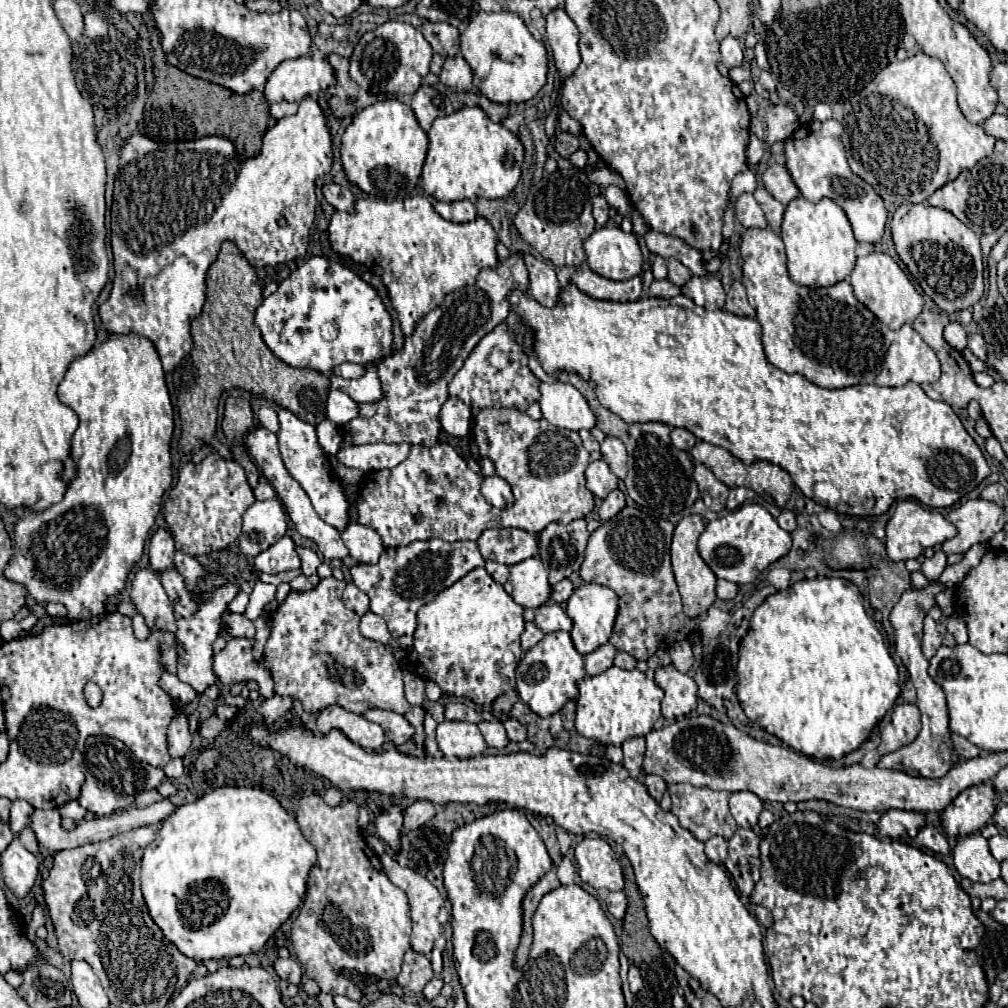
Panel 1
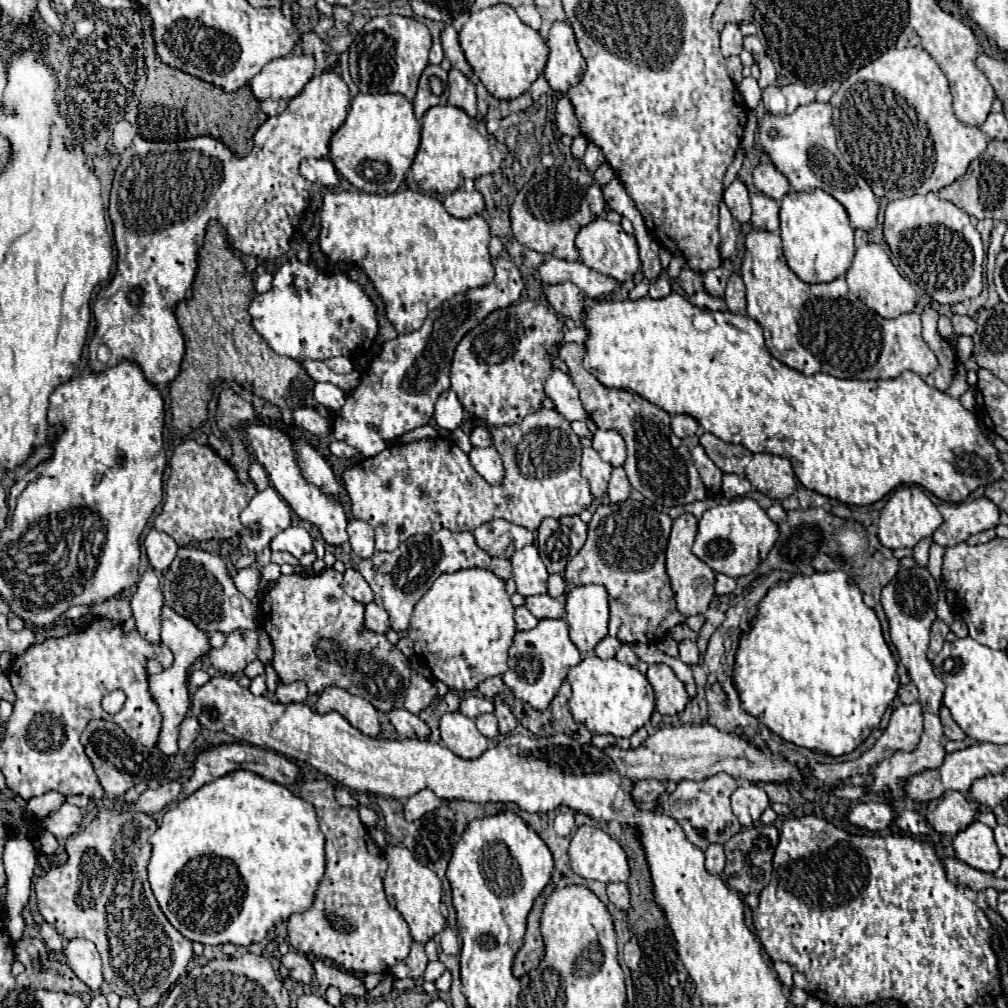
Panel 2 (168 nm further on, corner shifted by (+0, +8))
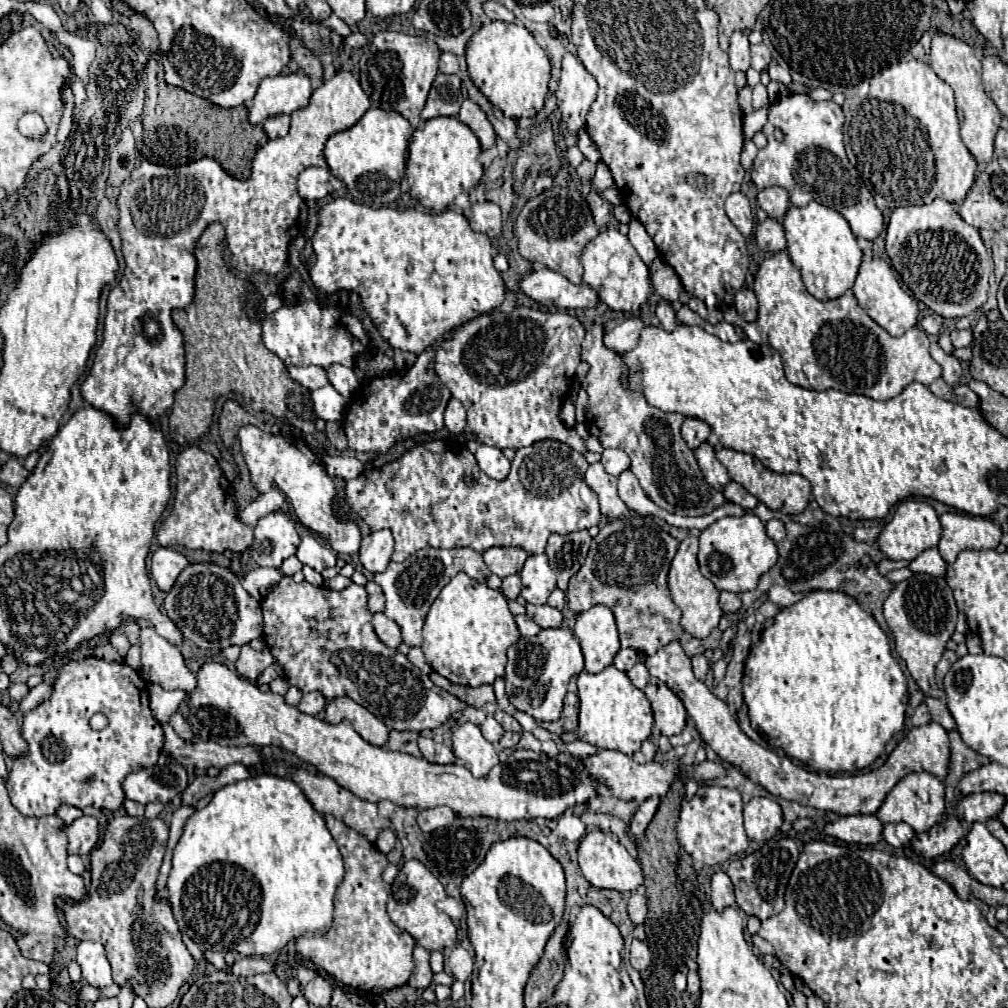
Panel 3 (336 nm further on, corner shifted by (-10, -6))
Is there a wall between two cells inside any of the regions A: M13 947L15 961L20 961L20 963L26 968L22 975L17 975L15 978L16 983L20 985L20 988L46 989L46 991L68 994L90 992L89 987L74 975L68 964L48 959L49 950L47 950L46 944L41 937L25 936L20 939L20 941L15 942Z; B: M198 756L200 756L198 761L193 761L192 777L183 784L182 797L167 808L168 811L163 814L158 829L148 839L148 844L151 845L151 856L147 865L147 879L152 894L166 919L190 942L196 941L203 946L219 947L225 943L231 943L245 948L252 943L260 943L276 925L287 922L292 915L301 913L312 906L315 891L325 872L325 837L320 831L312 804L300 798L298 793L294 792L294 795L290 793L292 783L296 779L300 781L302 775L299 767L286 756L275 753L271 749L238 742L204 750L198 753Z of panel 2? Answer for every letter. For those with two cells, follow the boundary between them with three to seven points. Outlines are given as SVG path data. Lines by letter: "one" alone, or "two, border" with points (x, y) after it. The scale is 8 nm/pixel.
A: one
B: two, border (290, 787), (265, 778), (255, 772), (238, 769), (206, 782), (194, 792), (182, 797)

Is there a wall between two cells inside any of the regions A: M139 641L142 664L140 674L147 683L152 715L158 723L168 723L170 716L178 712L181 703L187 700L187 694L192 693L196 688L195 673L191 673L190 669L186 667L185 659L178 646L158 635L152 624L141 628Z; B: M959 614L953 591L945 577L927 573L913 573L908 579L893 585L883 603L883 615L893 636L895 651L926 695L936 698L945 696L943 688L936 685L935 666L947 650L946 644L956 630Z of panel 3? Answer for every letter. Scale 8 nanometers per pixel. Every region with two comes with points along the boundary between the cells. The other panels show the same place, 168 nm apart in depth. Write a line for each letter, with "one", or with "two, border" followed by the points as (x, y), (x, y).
A: two, border (147, 686), (154, 683), (166, 689), (179, 689), (187, 693)
B: one

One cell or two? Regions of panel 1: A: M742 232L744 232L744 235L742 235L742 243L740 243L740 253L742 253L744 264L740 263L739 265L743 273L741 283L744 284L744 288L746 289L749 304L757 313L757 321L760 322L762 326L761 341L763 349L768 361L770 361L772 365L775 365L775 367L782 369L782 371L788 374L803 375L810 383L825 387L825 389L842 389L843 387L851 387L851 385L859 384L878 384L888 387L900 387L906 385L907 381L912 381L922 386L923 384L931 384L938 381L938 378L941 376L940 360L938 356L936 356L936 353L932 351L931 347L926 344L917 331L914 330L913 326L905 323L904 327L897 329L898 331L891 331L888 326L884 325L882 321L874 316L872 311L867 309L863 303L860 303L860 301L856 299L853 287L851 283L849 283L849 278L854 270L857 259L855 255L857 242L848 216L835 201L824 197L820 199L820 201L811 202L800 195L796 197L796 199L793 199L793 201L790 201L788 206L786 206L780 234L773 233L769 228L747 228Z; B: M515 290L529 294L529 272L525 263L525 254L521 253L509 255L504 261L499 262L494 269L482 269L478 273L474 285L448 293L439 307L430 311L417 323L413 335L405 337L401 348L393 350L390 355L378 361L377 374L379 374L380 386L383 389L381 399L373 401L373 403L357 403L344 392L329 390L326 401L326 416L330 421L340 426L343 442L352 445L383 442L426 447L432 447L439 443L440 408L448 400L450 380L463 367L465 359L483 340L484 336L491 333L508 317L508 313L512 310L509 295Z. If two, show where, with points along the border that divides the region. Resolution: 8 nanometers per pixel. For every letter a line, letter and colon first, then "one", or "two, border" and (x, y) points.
A: two, border (779, 234), (786, 256), (786, 270), (795, 282), (818, 287), (848, 280)
B: two, border (357, 403), (357, 414), (340, 427)

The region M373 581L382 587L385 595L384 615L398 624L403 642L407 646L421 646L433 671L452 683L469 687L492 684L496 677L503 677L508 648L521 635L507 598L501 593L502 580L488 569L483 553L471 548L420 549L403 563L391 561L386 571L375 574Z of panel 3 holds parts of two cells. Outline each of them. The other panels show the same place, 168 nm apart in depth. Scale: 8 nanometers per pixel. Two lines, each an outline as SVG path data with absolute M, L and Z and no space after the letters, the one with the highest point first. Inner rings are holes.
M471 548L420 549L403 563L391 561L386 571L375 574L373 581L382 587L386 599L384 615L398 624L403 642L410 648L422 645L422 628L426 614L440 591L458 572L466 572L468 576L486 584L490 589L501 590L502 580L488 569L483 553Z
M458 572L432 603L422 628L422 652L433 671L457 685L478 687L503 677L507 651L521 637L507 598L466 572Z

